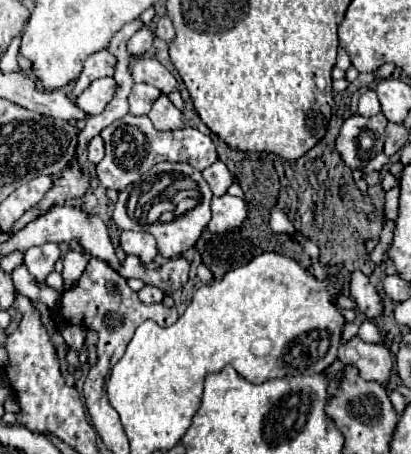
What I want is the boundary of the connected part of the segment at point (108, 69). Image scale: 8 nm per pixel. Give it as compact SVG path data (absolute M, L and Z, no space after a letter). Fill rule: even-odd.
M99 50L95 54L91 54L85 64L83 64L83 72L81 76L75 80L73 86L73 96L77 98L93 80L97 78L105 78L105 76L113 76L113 58L109 56L107 50Z

